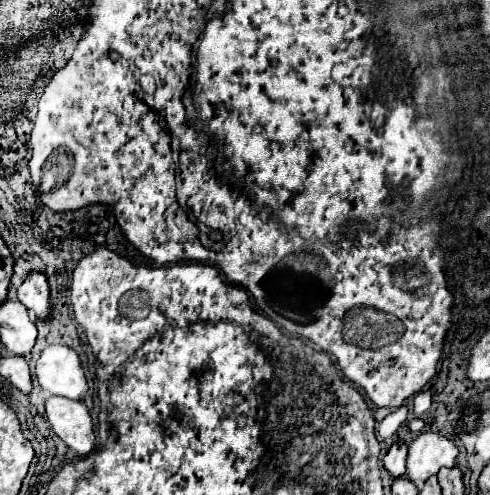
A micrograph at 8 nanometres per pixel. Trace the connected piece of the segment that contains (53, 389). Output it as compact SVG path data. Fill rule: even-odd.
M51 345L41 351L35 365L39 385L49 395L61 395L67 399L83 399L89 391L79 355L67 345Z

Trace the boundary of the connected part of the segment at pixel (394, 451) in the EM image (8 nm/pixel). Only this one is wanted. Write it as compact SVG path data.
M393 443L387 451L387 455L383 457L383 465L385 469L393 475L393 477L401 477L405 473L405 463L407 463L407 445L399 445L399 443Z

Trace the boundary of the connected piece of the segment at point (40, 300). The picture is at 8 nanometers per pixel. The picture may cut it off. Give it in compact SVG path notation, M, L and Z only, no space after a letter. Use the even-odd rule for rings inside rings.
M29 273L25 283L17 289L19 301L35 313L37 319L51 319L53 305L51 305L51 295L49 295L49 283L43 273Z

